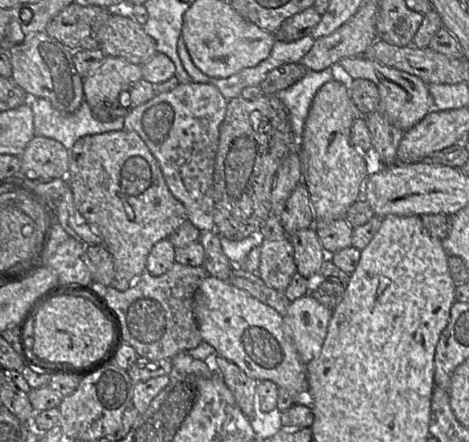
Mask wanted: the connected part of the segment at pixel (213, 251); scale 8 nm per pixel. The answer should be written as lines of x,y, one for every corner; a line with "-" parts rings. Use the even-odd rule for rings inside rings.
201,231
198,242
204,248
204,267
209,275
230,283
232,263
224,254
219,235
215,231

